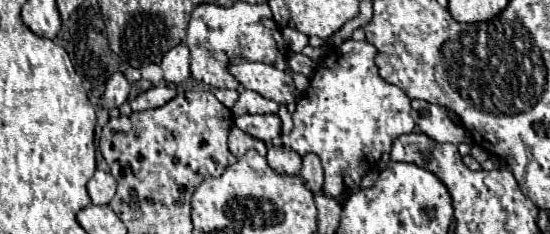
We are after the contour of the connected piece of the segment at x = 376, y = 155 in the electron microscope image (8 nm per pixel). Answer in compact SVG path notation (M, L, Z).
M354 39L334 49L314 71L306 97L298 101L292 115L292 133L272 141L272 145L286 145L300 155L314 151L324 167L324 191L332 197L358 185L362 175L390 151L394 137L414 129L410 117L412 99L380 77L374 63L376 53L378 49L368 41Z

